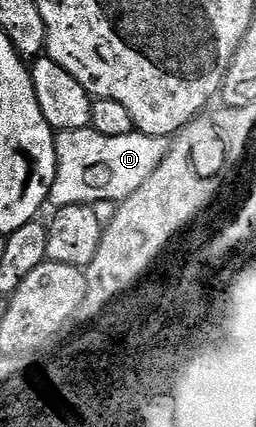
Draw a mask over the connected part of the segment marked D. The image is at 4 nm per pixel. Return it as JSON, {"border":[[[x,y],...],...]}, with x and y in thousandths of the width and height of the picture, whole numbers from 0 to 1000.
{"border":[[[359,297],[289,307],[227,307],[215,316],[223,330],[223,403],[207,440],[191,447],[188,473],[211,487],[262,480],[352,480],[387,471],[449,471],[469,478],[508,466],[543,440],[621,396],[668,351],[664,328],[621,316],[555,316],[523,302],[496,321],[402,321],[402,311],[371,311]]]}

